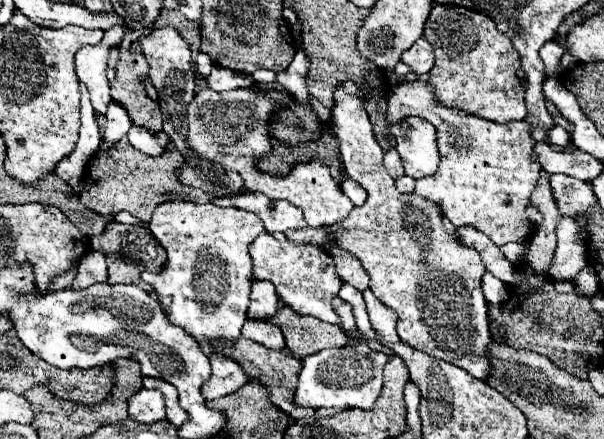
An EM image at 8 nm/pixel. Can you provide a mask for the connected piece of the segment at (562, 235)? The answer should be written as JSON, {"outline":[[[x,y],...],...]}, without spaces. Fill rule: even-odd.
{"outline":[[[560,217],[556,225],[558,249],[554,265],[550,269],[550,277],[556,281],[570,281],[582,267],[588,265],[586,243],[580,241],[578,231],[578,223],[572,217]]]}

